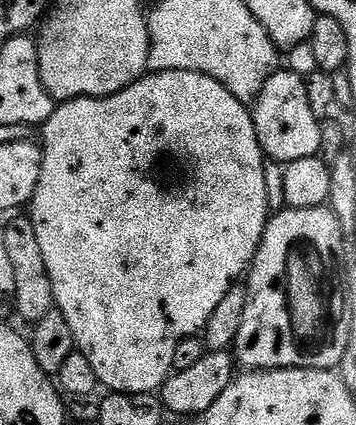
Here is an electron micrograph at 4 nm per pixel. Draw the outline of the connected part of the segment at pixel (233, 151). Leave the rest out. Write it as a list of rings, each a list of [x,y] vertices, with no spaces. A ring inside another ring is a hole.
[[[195,71],[150,72],[123,91],[110,97],[77,97],[73,101],[58,104],[43,126],[43,148],[41,150],[41,174],[31,202],[32,235],[45,251],[45,266],[51,279],[56,312],[67,319],[71,327],[74,346],[91,359],[98,382],[105,381],[114,390],[123,393],[143,393],[147,387],[164,385],[167,362],[171,350],[185,337],[200,334],[205,328],[211,311],[223,303],[223,299],[234,285],[246,276],[252,266],[257,248],[265,234],[271,210],[267,203],[265,166],[267,158],[255,135],[253,114],[223,83]],[[93,317],[98,317],[97,329],[101,333],[113,333],[101,337],[93,349]]]

